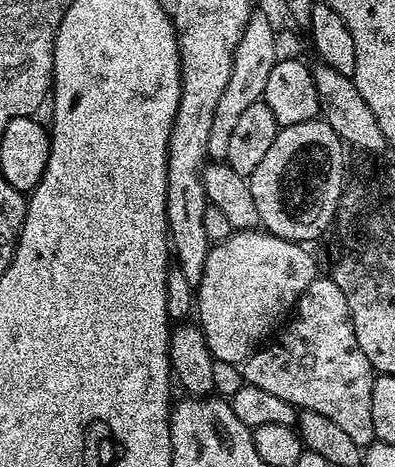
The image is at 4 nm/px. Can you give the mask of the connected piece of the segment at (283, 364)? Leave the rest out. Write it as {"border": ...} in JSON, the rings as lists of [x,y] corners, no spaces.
{"border":[[[316,277],[312,285],[304,289],[292,318],[281,328],[277,338],[259,347],[241,364],[242,378],[256,385],[256,389],[264,389],[280,397],[280,401],[288,401],[296,409],[329,417],[333,423],[340,425],[340,429],[344,429],[344,433],[348,433],[348,437],[352,437],[352,441],[356,441],[356,445],[365,449],[375,442],[372,433],[372,381],[376,372],[368,357],[364,357],[360,341],[356,341],[348,300],[344,298],[344,293],[340,293],[340,285],[336,285],[333,277],[322,278]]]}

